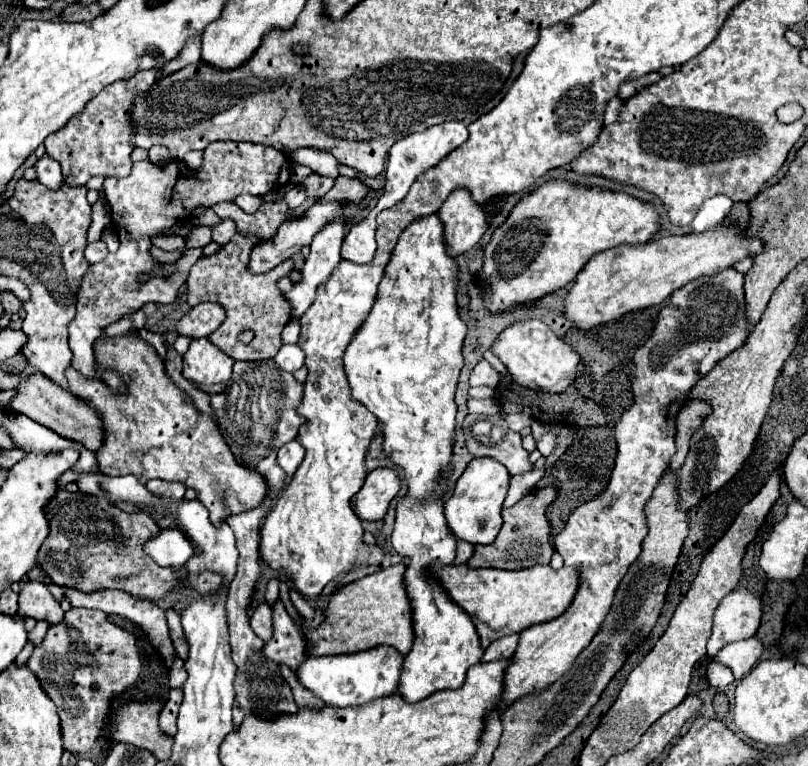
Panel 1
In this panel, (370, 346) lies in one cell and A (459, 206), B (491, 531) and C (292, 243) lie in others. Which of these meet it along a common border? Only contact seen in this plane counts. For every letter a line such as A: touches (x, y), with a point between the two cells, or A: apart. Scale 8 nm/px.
A: touches (442, 237)
B: touches (446, 522)
C: apart

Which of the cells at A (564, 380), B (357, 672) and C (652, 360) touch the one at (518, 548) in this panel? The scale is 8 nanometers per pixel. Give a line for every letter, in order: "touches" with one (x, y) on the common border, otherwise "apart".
A: apart
B: apart
C: touches (553, 543)

